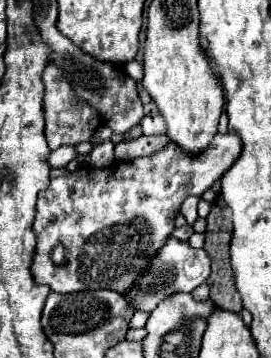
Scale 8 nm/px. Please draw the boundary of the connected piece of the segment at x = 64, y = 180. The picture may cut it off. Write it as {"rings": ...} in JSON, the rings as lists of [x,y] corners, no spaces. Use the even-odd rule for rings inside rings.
{"rings":[[[217,133],[211,139],[209,147],[197,155],[189,155],[179,145],[169,141],[163,149],[147,157],[115,163],[107,169],[95,169],[89,165],[79,167],[77,171],[51,169],[49,187],[39,193],[37,217],[33,227],[37,233],[37,249],[33,263],[35,281],[49,285],[57,293],[117,289],[121,295],[125,295],[125,289],[129,289],[149,269],[149,261],[159,253],[167,237],[171,237],[175,229],[175,213],[179,213],[179,207],[185,201],[185,197],[203,195],[215,181],[221,179],[223,171],[227,171],[233,165],[239,153],[241,139],[237,139],[237,135]]]}

